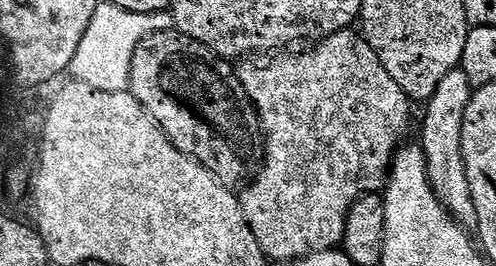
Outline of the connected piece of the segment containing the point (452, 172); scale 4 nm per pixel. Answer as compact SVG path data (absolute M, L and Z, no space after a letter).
M463 68L455 69L450 75L443 77L426 102L428 114L424 117L424 141L422 140L432 190L453 219L469 231L475 230L476 219L470 184L463 163L462 133L463 116L466 115L467 104L472 101L473 92L474 87L468 81L467 72Z

